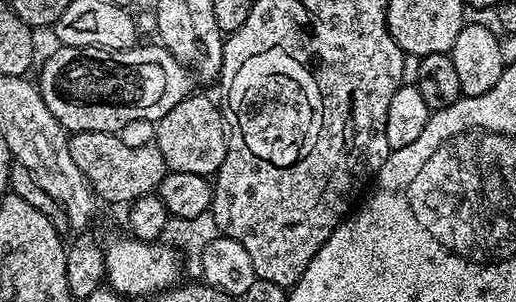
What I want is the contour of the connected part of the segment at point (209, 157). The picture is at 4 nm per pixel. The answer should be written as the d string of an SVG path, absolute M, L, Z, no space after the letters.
M192 92L181 104L169 108L165 116L154 123L153 144L165 156L168 171L197 172L197 176L214 176L219 173L227 151L229 126L223 123L224 111L207 94Z

